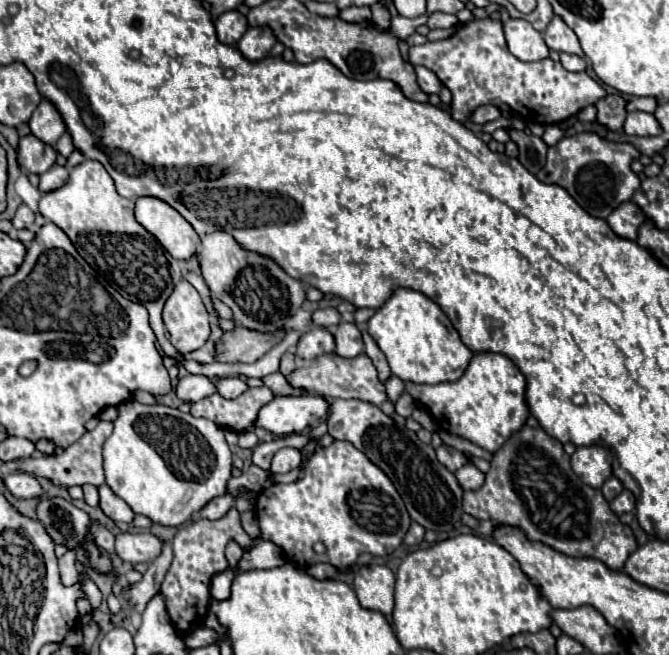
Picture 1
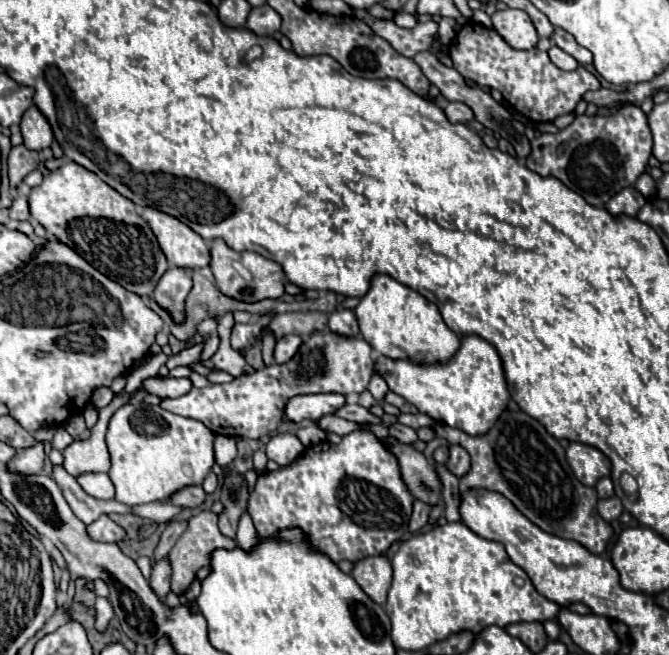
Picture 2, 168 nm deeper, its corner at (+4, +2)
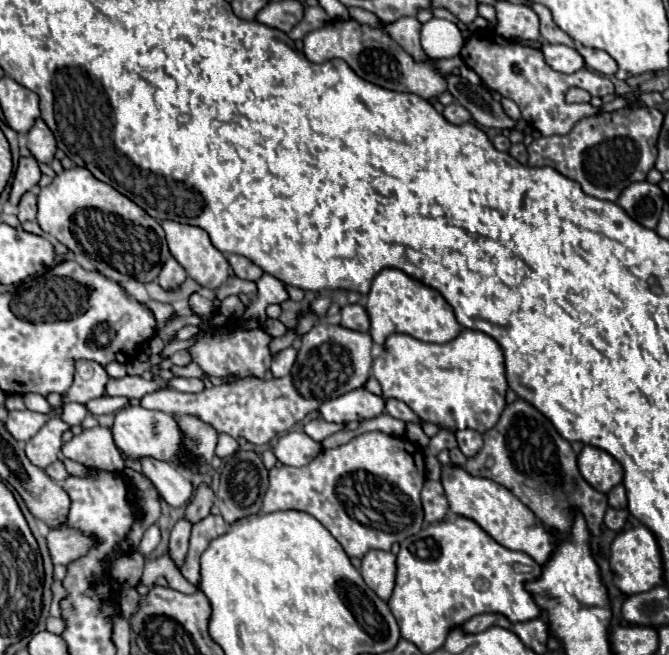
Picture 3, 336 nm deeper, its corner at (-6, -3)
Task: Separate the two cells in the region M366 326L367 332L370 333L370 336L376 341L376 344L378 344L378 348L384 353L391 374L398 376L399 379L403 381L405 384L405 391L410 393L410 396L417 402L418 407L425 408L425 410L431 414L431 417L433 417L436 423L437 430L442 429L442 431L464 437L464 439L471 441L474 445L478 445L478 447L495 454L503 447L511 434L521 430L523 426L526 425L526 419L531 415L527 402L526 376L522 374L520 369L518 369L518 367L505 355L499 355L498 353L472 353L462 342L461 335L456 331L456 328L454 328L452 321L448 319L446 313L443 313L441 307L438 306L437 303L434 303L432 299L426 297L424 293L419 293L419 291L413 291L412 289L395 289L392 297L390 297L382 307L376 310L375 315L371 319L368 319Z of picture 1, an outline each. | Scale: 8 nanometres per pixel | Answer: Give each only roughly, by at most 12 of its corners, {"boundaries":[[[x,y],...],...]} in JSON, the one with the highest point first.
{"boundaries":[[[424,293],[366,326],[404,384],[454,383],[475,354]],[[476,353],[454,383],[405,383],[437,430],[495,454],[526,425],[527,380]]]}

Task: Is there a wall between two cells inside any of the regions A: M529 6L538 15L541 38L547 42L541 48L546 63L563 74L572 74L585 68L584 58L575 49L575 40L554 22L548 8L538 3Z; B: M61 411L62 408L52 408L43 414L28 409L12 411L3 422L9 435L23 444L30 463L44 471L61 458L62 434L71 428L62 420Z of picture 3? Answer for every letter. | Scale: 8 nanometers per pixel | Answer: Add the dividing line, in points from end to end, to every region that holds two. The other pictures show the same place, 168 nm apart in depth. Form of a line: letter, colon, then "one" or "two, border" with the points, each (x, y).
A: two, border (547, 43), (561, 43), (574, 47)
B: two, border (60, 415), (51, 416), (23, 444)

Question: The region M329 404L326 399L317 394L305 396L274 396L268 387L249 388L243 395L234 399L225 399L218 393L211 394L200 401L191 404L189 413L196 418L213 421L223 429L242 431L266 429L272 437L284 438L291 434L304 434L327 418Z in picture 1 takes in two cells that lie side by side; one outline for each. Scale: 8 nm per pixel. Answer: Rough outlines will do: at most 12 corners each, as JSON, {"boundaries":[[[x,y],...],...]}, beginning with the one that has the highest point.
{"boundaries":[[[268,387],[225,399],[211,394],[189,413],[223,429],[256,430],[258,411],[273,399]],[[317,394],[274,396],[254,427],[272,437],[304,434],[327,418]]]}

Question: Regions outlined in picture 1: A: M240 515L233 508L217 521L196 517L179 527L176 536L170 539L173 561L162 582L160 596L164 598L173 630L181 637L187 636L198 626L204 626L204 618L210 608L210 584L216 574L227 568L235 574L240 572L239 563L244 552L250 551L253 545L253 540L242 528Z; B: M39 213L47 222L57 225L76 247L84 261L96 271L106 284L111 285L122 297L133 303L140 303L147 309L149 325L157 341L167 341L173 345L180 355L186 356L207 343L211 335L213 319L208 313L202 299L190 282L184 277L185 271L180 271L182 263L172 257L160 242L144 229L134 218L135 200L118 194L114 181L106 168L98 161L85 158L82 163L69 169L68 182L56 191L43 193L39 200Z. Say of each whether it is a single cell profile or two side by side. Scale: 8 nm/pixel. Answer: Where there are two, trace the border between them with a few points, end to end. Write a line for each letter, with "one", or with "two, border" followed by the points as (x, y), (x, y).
A: two, border (244, 551), (234, 541), (231, 541), (224, 550), (227, 567)
B: two, border (184, 277), (173, 287), (162, 308), (162, 323), (167, 336)

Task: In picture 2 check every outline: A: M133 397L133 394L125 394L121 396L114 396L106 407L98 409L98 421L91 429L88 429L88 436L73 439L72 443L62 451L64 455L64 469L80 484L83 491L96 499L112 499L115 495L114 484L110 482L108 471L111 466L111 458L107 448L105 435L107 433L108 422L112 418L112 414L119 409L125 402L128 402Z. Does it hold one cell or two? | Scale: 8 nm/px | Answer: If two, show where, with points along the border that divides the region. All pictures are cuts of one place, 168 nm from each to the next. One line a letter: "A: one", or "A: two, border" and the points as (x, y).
A: two, border (106, 473), (102, 471), (82, 472), (76, 477)

